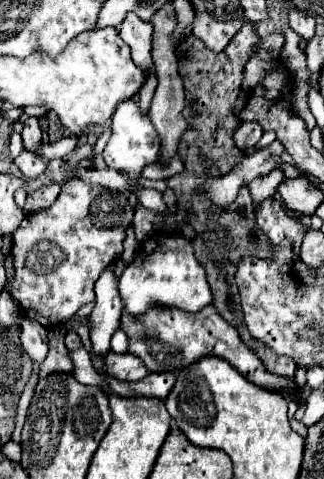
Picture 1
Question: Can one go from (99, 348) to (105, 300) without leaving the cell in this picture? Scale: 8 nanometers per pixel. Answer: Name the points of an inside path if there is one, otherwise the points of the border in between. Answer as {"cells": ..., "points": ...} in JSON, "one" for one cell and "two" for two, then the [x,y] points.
{"cells":"one","points":[[100,347]]}

